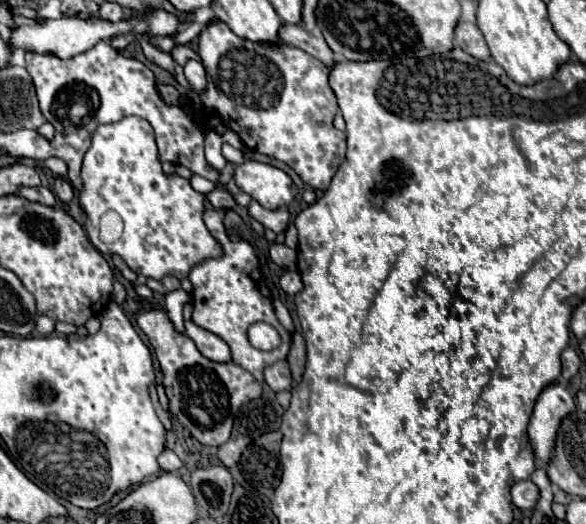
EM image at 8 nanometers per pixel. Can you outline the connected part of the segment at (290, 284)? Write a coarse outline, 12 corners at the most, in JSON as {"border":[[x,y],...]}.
{"border":[[285,271],[281,289],[295,295],[303,289],[297,271]]}

